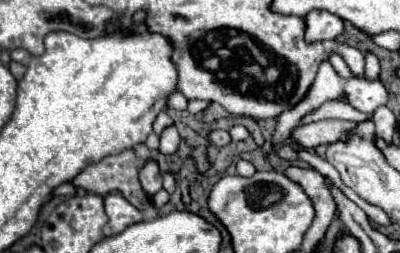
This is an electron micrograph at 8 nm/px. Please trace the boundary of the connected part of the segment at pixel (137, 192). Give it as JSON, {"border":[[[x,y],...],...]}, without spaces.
{"border":[[[123,150],[119,154],[105,156],[97,164],[89,164],[73,178],[73,186],[85,188],[87,192],[107,196],[109,192],[121,192],[135,208],[145,210],[153,206],[153,200],[145,196],[137,178],[137,156],[135,150]]]}

